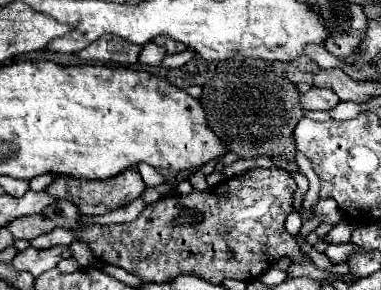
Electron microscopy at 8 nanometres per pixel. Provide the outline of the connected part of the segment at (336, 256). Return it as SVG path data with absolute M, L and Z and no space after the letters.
M344 243L344 245L328 245L324 255L332 261L332 263L346 263L348 255L352 251L360 251L360 247L356 247L354 243Z

